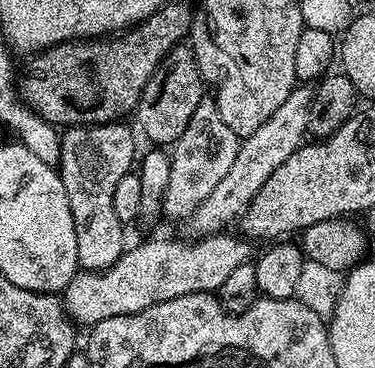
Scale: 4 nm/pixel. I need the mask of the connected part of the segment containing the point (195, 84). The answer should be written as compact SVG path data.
M180 44L166 53L157 71L147 81L142 90L135 109L135 117L141 125L141 130L150 138L150 143L165 148L174 144L183 136L195 108L199 107L201 99L206 97L207 86L201 77L201 69L193 55L192 45Z

